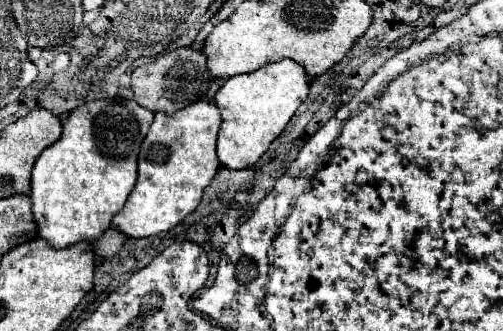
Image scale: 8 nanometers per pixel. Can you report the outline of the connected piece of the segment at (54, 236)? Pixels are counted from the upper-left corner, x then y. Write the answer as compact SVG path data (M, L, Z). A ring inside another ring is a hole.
M99 99L71 111L63 125L59 141L49 145L33 167L31 201L37 223L37 235L55 249L75 245L77 241L95 241L111 225L115 213L121 211L137 179L137 155L153 121L153 113L131 99Z

